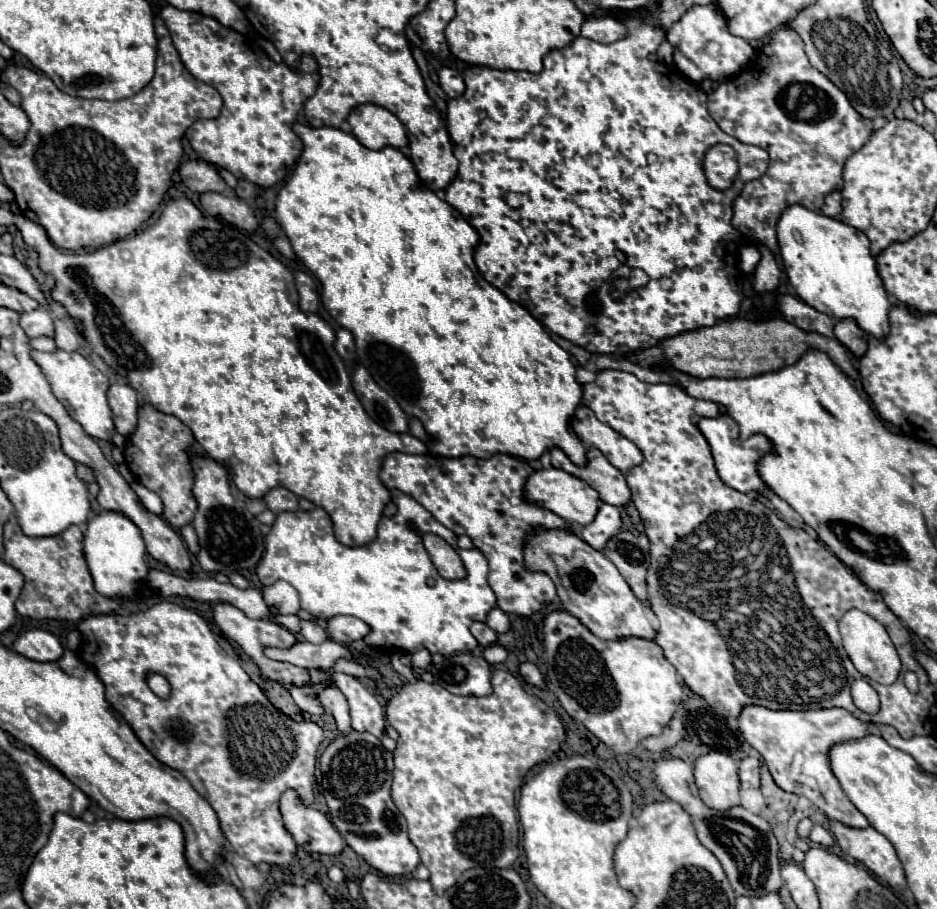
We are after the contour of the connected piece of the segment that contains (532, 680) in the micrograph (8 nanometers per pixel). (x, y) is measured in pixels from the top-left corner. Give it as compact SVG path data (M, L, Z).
M532 662L520 664L520 676L522 676L528 684L534 684L534 686L542 686L542 684L544 684L544 678L542 678L540 670L538 670L536 664L532 664Z

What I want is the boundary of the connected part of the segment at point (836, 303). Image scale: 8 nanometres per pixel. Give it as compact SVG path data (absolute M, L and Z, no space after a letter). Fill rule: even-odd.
M792 204L782 212L776 232L778 232L778 246L780 246L780 258L784 264L784 272L800 300L804 300L814 310L834 316L834 318L848 318L848 316L856 318L858 326L876 338L884 338L890 332L888 294L884 290L882 278L878 278L876 260L870 254L870 240L866 238L864 232L836 218L808 210L802 204Z

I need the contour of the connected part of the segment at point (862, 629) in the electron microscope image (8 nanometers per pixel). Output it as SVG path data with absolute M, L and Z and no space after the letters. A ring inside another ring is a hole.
M848 610L842 620L840 620L840 634L844 640L844 650L850 656L852 664L856 666L864 677L882 684L890 685L896 681L901 671L901 660L898 658L898 652L884 630L882 624L878 624L874 618L870 618L866 612L860 610Z

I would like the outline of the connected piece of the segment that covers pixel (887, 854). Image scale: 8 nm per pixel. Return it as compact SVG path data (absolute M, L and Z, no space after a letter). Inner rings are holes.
M836 820L830 822L830 830L834 832L834 836L846 856L864 864L872 874L880 876L890 888L894 888L894 890L906 888L902 864L896 856L894 846L890 844L890 840L886 836L882 836L874 828L856 830L856 828L844 826Z

